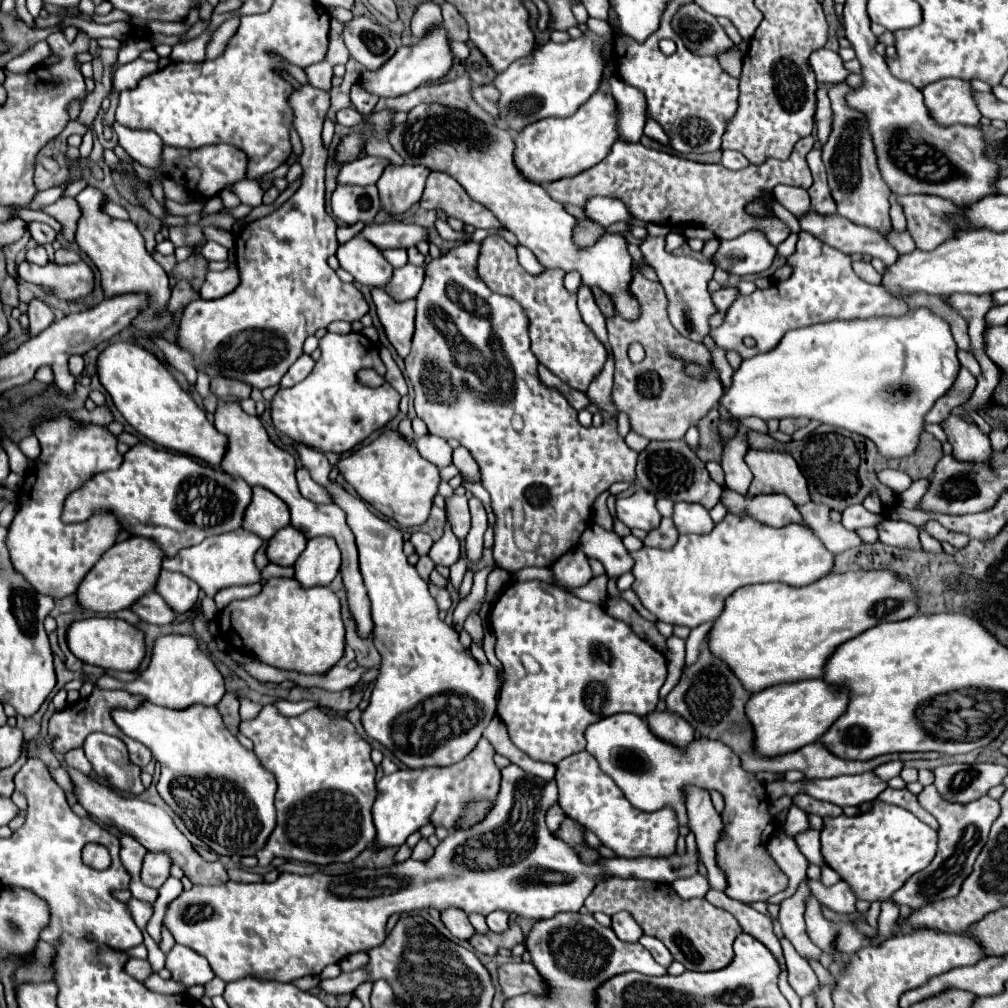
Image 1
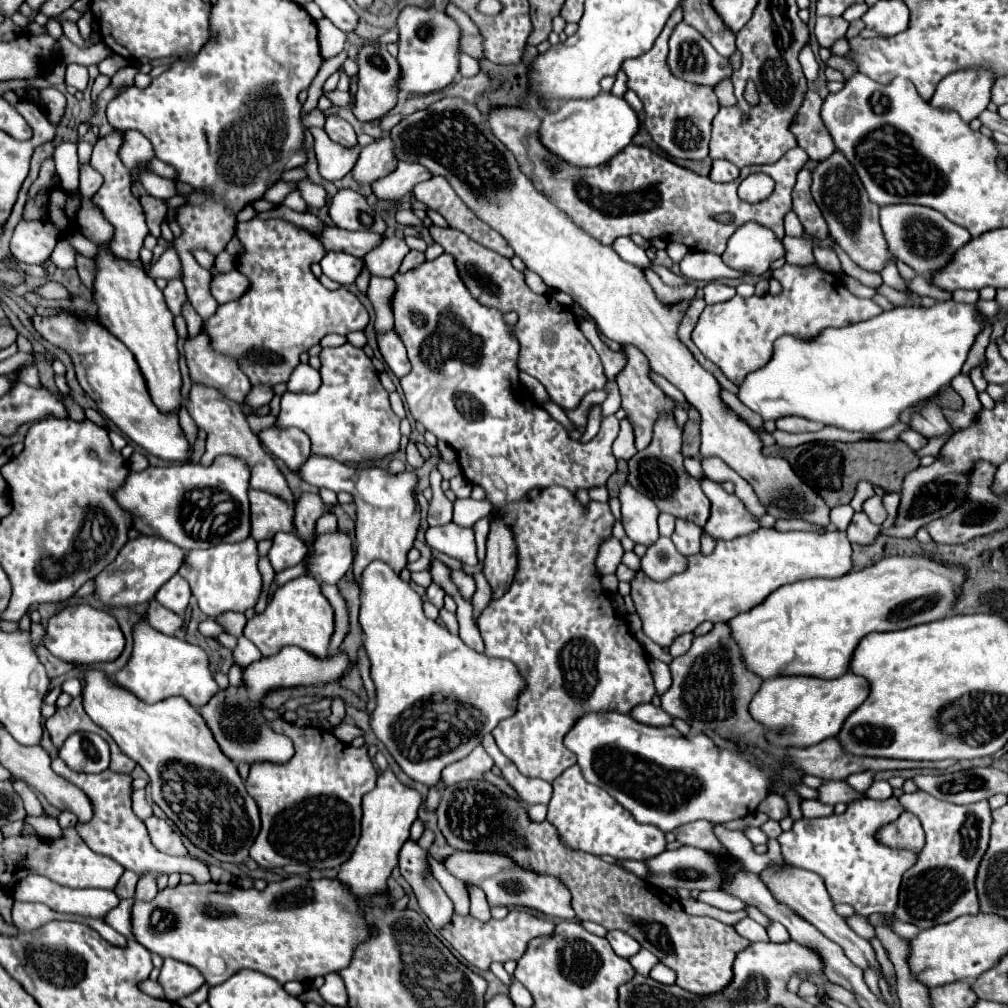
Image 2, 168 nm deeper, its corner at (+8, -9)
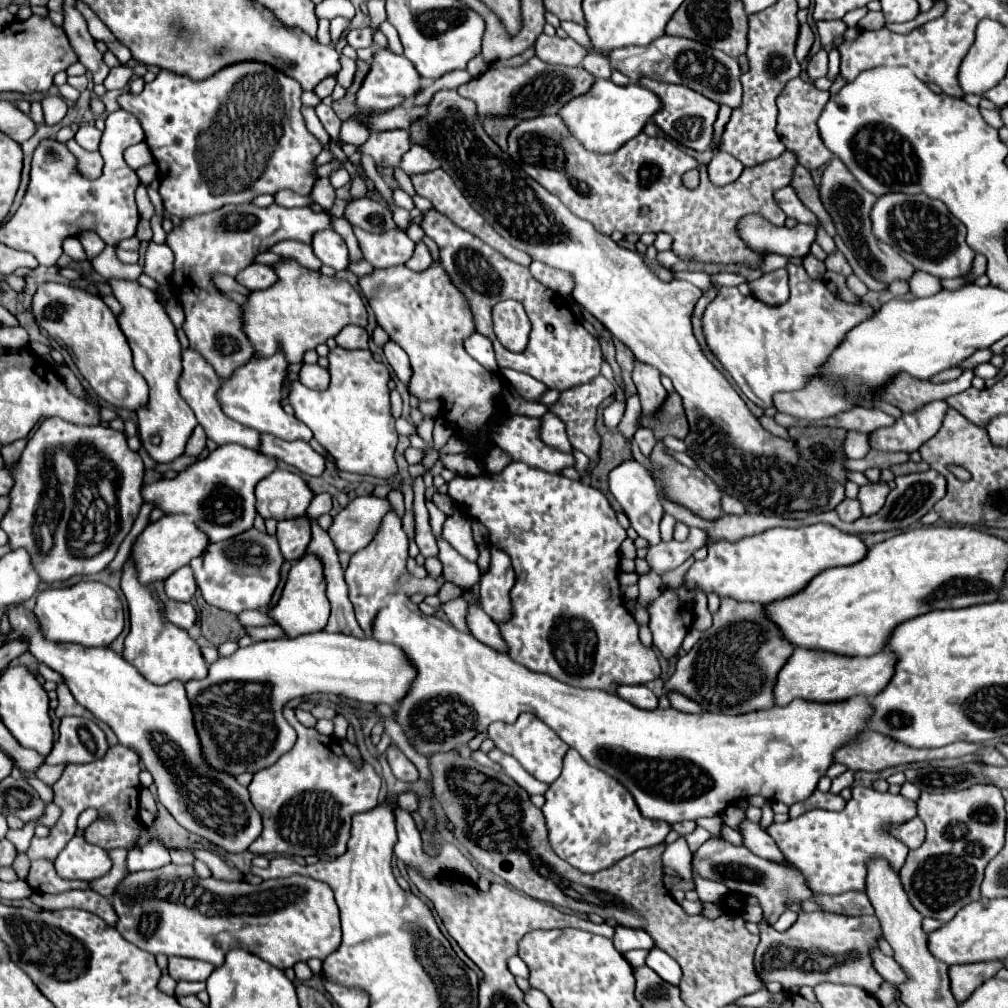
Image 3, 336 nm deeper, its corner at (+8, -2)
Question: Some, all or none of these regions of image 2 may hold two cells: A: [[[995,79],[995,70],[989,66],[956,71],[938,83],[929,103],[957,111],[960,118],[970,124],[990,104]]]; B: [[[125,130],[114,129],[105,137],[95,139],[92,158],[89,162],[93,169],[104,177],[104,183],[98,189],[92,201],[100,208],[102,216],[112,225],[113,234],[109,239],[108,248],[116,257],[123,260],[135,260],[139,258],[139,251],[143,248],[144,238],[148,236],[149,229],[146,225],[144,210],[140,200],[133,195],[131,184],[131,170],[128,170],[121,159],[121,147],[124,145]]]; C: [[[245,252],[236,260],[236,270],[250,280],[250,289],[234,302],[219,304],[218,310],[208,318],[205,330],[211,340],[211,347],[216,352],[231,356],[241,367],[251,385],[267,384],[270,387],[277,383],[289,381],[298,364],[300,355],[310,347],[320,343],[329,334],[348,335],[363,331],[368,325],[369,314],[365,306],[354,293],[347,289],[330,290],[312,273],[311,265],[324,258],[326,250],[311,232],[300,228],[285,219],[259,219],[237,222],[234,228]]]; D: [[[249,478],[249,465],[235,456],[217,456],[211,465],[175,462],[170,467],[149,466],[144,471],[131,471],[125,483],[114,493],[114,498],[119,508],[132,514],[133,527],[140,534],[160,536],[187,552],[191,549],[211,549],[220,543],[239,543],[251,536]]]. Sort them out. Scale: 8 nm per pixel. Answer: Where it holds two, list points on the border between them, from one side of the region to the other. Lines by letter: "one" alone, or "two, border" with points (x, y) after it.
A: one
B: one
C: one
D: one

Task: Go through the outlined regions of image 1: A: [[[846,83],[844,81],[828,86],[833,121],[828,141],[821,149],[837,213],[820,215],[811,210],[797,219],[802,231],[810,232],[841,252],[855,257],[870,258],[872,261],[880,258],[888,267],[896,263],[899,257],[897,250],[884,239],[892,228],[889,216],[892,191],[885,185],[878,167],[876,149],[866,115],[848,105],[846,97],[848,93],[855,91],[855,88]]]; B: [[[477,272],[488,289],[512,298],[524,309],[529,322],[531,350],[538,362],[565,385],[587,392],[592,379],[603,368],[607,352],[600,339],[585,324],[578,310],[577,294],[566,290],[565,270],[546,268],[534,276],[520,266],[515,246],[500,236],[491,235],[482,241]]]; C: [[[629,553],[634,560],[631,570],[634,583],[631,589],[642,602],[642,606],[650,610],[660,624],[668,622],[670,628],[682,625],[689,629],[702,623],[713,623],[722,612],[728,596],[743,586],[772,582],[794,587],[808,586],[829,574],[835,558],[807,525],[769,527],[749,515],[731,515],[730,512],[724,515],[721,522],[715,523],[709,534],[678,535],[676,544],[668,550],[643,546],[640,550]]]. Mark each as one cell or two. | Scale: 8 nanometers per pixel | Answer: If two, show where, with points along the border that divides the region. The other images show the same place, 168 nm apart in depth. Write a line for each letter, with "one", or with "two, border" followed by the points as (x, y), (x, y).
A: two, border (836, 213), (856, 223), (873, 227), (884, 235)
B: one
C: one

